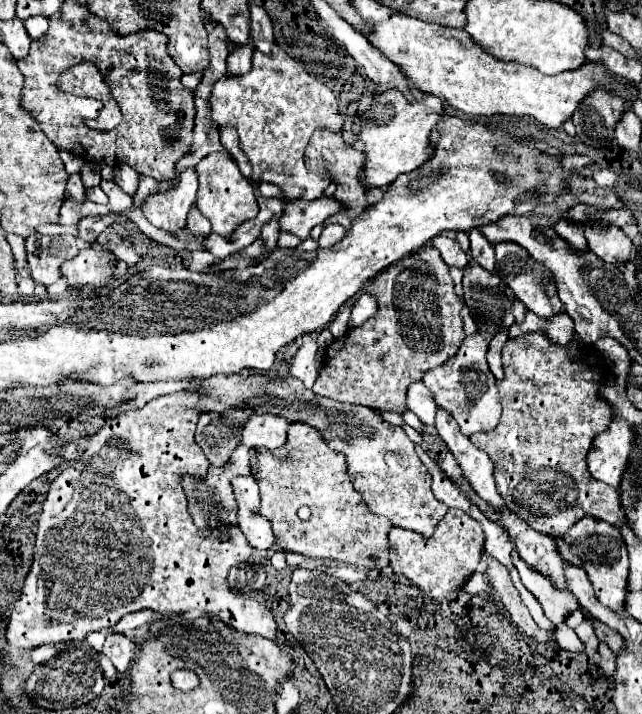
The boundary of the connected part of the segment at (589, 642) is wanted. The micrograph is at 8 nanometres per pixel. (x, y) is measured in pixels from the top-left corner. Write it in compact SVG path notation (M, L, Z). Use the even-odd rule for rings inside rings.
M584 621L578 629L576 629L576 635L580 637L580 641L586 645L586 651L588 653L596 653L598 649L598 639L594 635L594 623L592 621Z

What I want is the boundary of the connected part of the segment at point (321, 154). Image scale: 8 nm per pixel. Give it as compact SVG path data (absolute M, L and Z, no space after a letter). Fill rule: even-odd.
M326 129L314 131L314 135L312 135L312 139L306 147L306 167L308 167L308 171L330 175L330 181L336 183L334 199L340 199L342 203L346 203L346 209L352 209L356 215L366 211L366 205L368 205L366 203L366 189L358 181L358 173L362 171L362 159L364 159L362 151L348 145L342 139L340 133L326 131Z

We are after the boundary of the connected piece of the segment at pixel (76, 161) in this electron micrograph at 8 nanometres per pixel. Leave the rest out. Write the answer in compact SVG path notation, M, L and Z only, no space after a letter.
M60 151L60 157L64 159L64 167L66 167L66 173L72 175L72 173L80 173L84 161L80 155L74 155L70 151Z

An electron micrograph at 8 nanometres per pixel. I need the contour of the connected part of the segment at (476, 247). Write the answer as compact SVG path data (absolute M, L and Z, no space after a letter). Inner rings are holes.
M478 229L468 231L470 237L470 255L476 263L480 263L486 271L494 271L494 247L480 235Z

